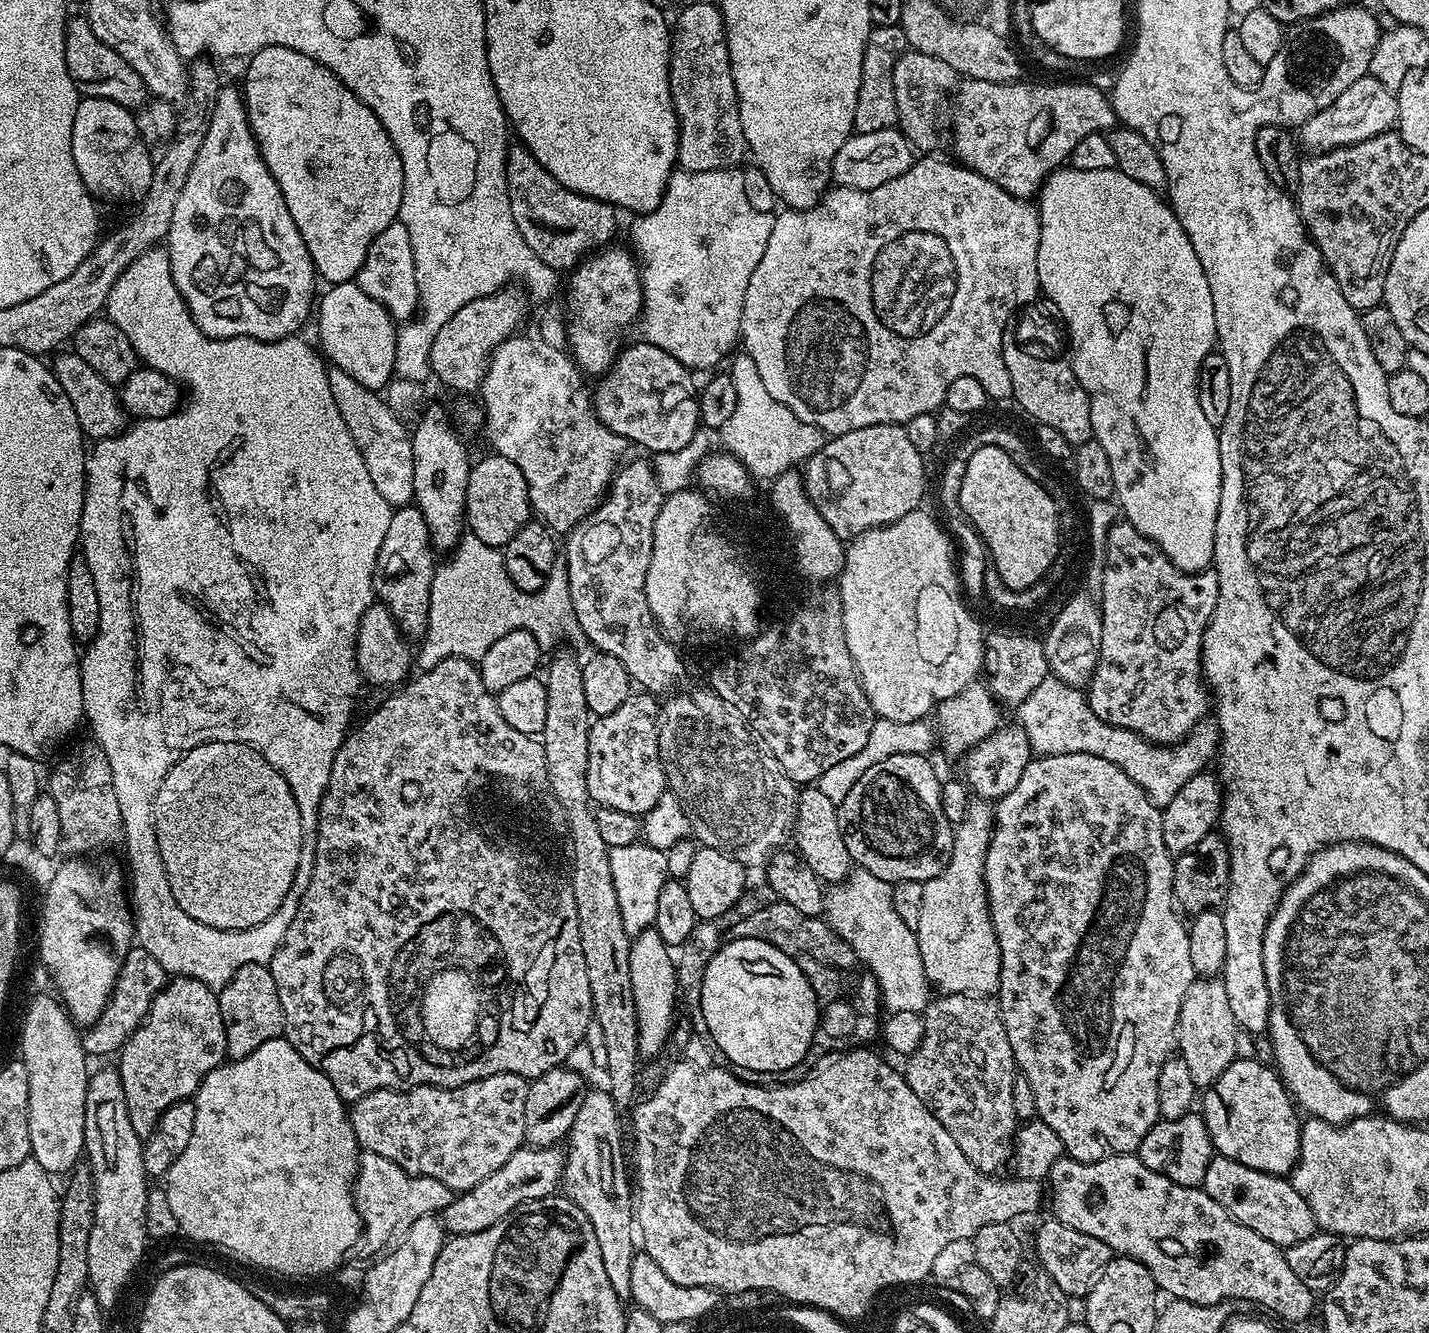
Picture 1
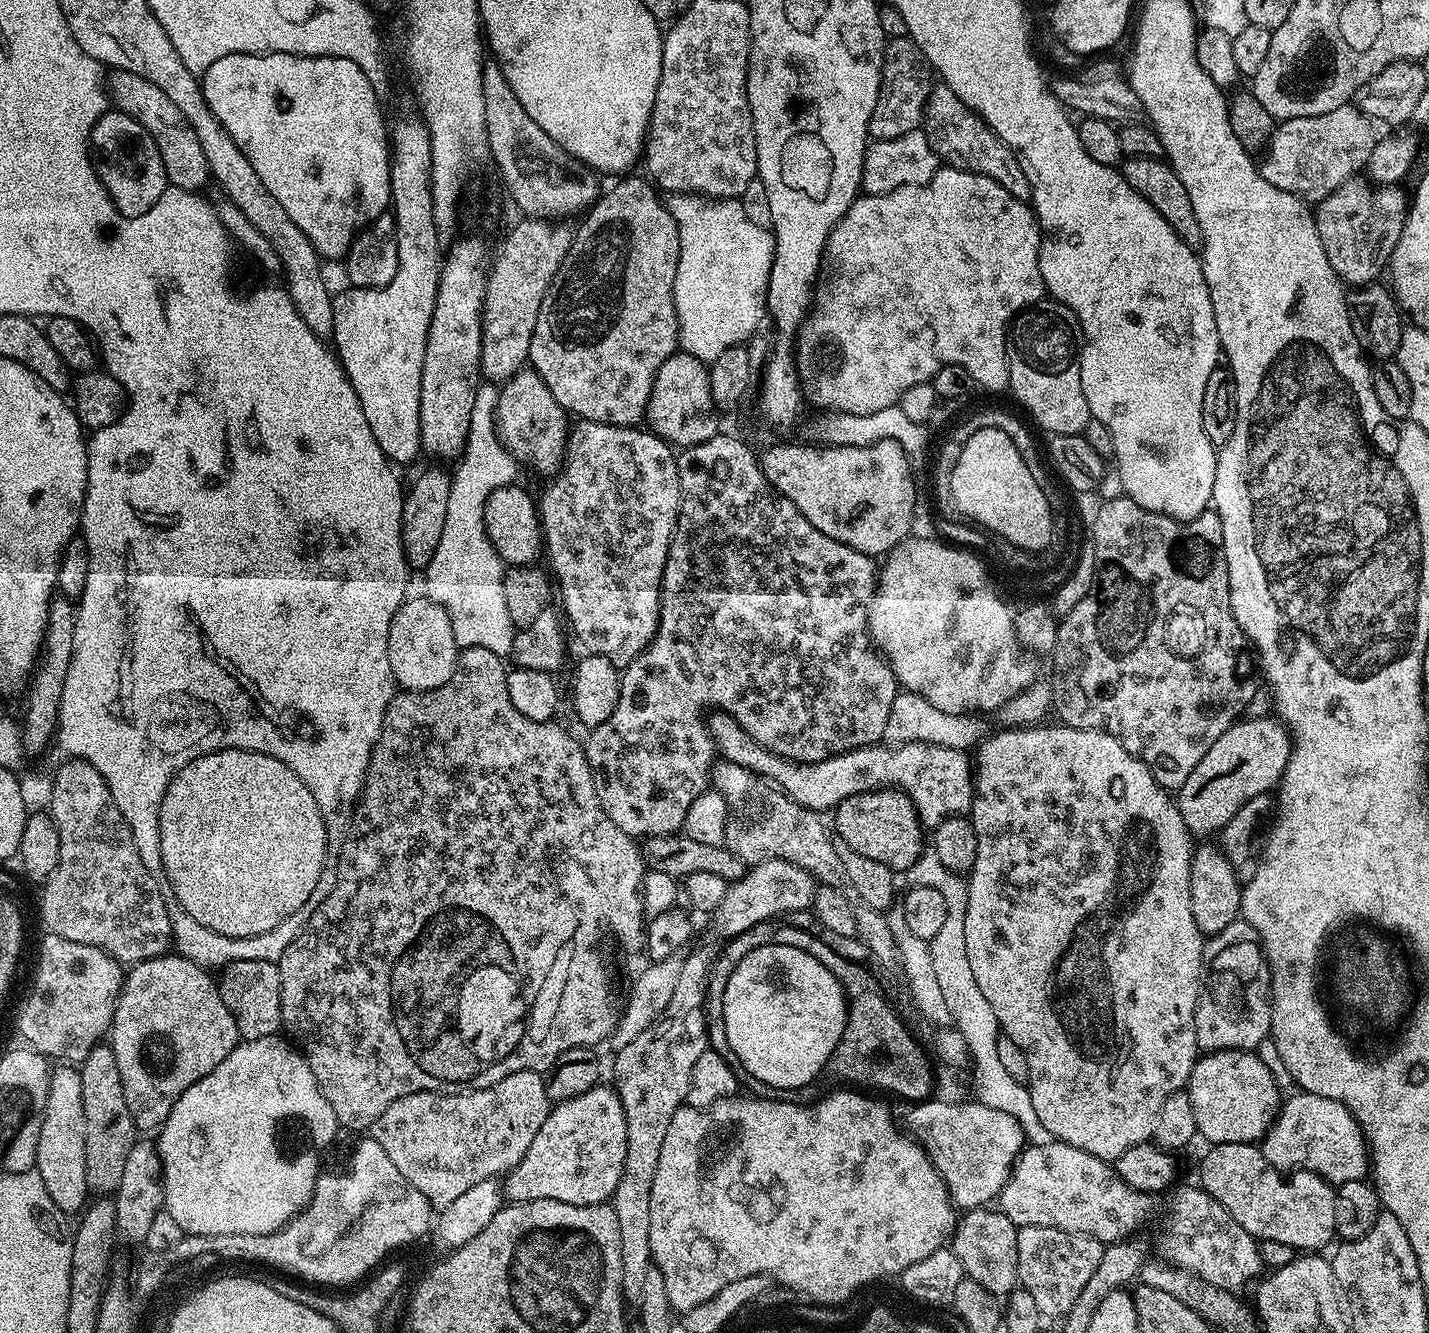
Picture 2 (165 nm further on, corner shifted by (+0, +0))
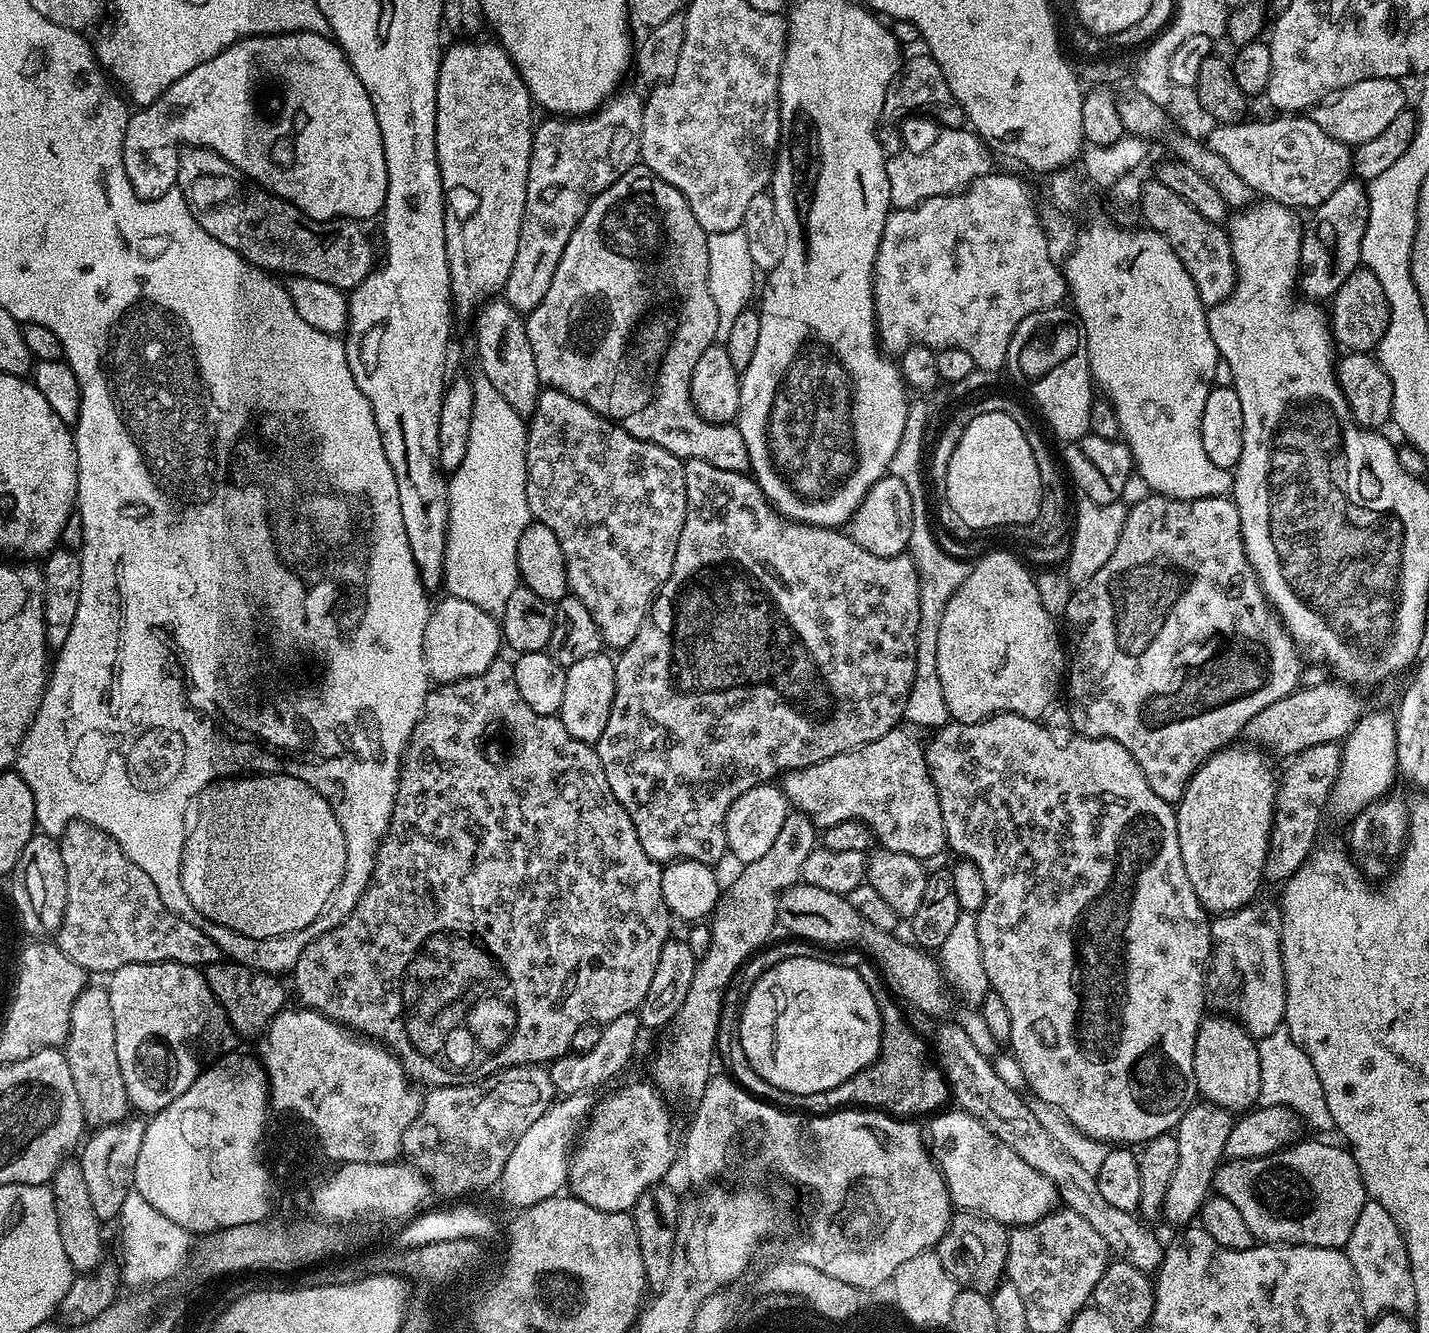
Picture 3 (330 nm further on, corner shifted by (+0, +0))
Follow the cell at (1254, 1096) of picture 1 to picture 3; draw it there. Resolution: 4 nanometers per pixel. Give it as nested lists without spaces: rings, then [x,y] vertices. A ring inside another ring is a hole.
[[[1208,1014],[1196,1031],[1194,1046],[1196,1091],[1209,1104],[1227,1108],[1233,1114],[1251,1109],[1259,1098],[1262,1072],[1257,1041],[1240,1021],[1229,1015]]]

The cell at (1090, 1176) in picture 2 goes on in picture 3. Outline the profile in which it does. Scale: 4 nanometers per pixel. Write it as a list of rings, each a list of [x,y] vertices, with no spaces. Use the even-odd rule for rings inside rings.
[[[948,1111],[927,1121],[926,1136],[957,1209],[987,1216],[1005,1226],[1019,1226],[1038,1222],[1057,1207],[1057,1188],[1050,1178],[1028,1166],[978,1118],[964,1111]]]

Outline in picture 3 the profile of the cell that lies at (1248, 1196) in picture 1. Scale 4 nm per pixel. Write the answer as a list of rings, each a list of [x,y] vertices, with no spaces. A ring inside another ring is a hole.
[[[1303,1140],[1271,1152],[1269,1156],[1255,1156],[1249,1160],[1225,1159],[1216,1170],[1215,1191],[1230,1198],[1257,1241],[1277,1246],[1308,1244],[1311,1248],[1343,1249],[1354,1230],[1354,1222],[1358,1222],[1358,1214],[1362,1214],[1366,1199],[1360,1167],[1347,1147],[1323,1144],[1320,1140]]]

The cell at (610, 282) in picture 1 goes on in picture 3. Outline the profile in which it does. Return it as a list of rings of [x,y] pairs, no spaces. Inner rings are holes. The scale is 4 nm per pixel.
[[[637,162],[630,170],[626,170],[626,174],[622,174],[622,178],[615,180],[590,202],[574,234],[570,234],[566,250],[562,250],[562,262],[558,262],[558,270],[554,270],[554,279],[550,282],[550,290],[546,290],[546,298],[538,302],[533,312],[527,313],[525,328],[534,352],[538,378],[544,388],[562,390],[570,394],[570,398],[578,398],[578,402],[588,404],[599,416],[619,424],[622,430],[626,430],[634,438],[662,446],[662,450],[670,450],[670,454],[674,454],[679,460],[701,460],[710,462],[710,466],[718,466],[718,470],[747,473],[748,455],[739,427],[735,423],[706,422],[706,418],[698,414],[690,394],[690,380],[698,358],[702,358],[702,350],[717,343],[721,335],[718,306],[714,306],[714,298],[708,285],[708,238],[709,233],[704,231],[698,218],[694,218],[694,210],[690,210],[690,202],[686,202],[684,195],[674,186],[670,186],[670,182],[655,176],[644,163]]]

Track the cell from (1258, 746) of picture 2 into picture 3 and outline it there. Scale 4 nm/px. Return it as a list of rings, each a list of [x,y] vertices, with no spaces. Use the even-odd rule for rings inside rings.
[[[1343,682],[1331,683],[1312,684],[1309,688],[1301,686],[1286,698],[1266,706],[1266,710],[1250,718],[1246,729],[1246,736],[1252,739],[1249,741],[1269,753],[1277,752],[1287,758],[1296,757],[1300,752],[1309,750],[1310,746],[1318,746],[1319,743],[1343,741],[1360,720],[1362,709],[1355,687]]]

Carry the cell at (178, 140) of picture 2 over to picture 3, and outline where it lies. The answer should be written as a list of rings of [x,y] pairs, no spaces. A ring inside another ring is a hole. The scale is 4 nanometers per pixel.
[[[188,146],[179,153],[180,165],[176,171],[176,188],[186,198],[190,214],[218,242],[232,245],[242,259],[254,268],[268,274],[285,272],[285,277],[305,276],[329,283],[330,286],[351,290],[368,279],[374,271],[372,264],[372,240],[364,233],[365,225],[359,220],[315,220],[280,196],[254,187],[247,176],[240,173],[226,158],[208,148]]]

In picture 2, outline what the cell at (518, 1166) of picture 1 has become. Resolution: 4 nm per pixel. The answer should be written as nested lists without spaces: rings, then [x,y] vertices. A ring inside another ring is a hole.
[[[604,1087],[559,1101],[549,1111],[530,1150],[503,1181],[502,1192],[509,1201],[557,1200],[578,1206],[611,1201],[626,1162],[626,1114],[615,1087]]]

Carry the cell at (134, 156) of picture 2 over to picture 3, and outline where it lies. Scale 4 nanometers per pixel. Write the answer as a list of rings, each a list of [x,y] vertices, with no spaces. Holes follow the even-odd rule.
[[[280,32],[277,36],[247,36],[244,40],[234,42],[214,58],[202,62],[202,66],[194,66],[190,74],[182,74],[182,78],[178,78],[178,82],[170,85],[152,104],[133,111],[128,117],[126,126],[122,162],[126,166],[126,178],[130,178],[130,186],[134,186],[134,194],[138,194],[144,200],[160,200],[162,194],[176,188],[176,171],[180,165],[176,144],[183,145],[185,142],[198,148],[208,148],[212,152],[217,152],[222,158],[226,158],[226,162],[233,164],[241,174],[247,176],[253,185],[280,196],[315,220],[345,219],[368,222],[371,216],[379,217],[384,211],[388,189],[388,167],[382,146],[382,134],[378,130],[378,118],[370,102],[370,94],[366,94],[366,86],[362,86],[358,74],[354,74],[339,44],[328,36],[313,32]]]

